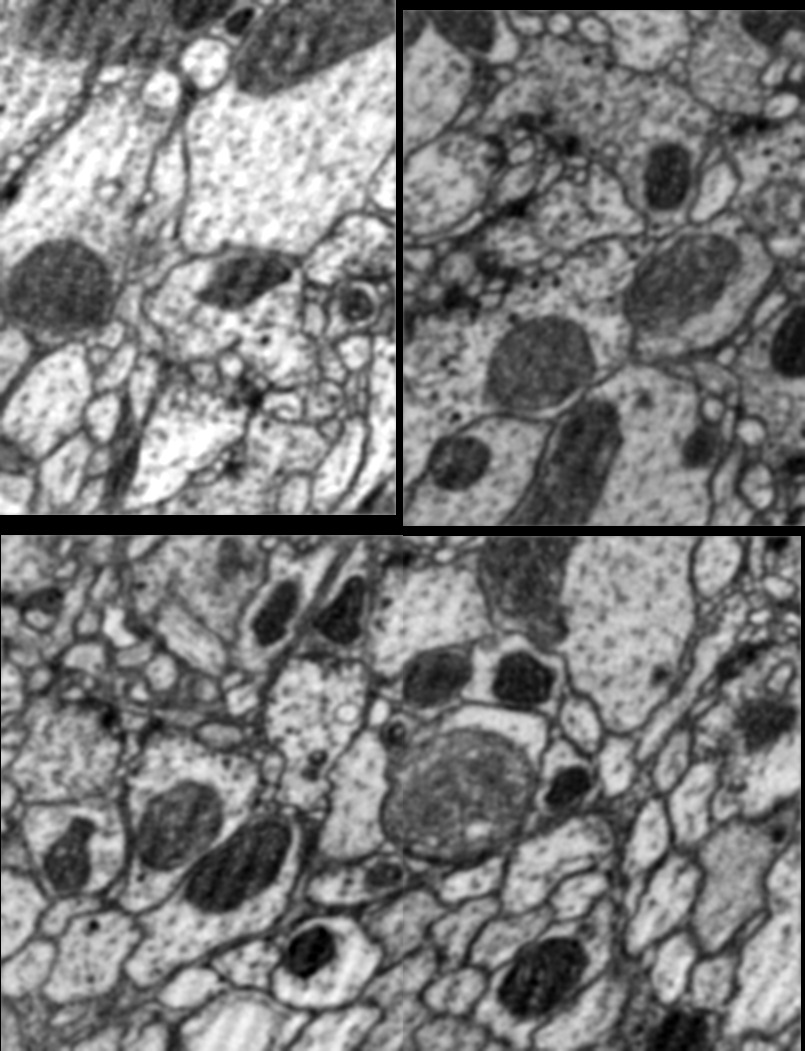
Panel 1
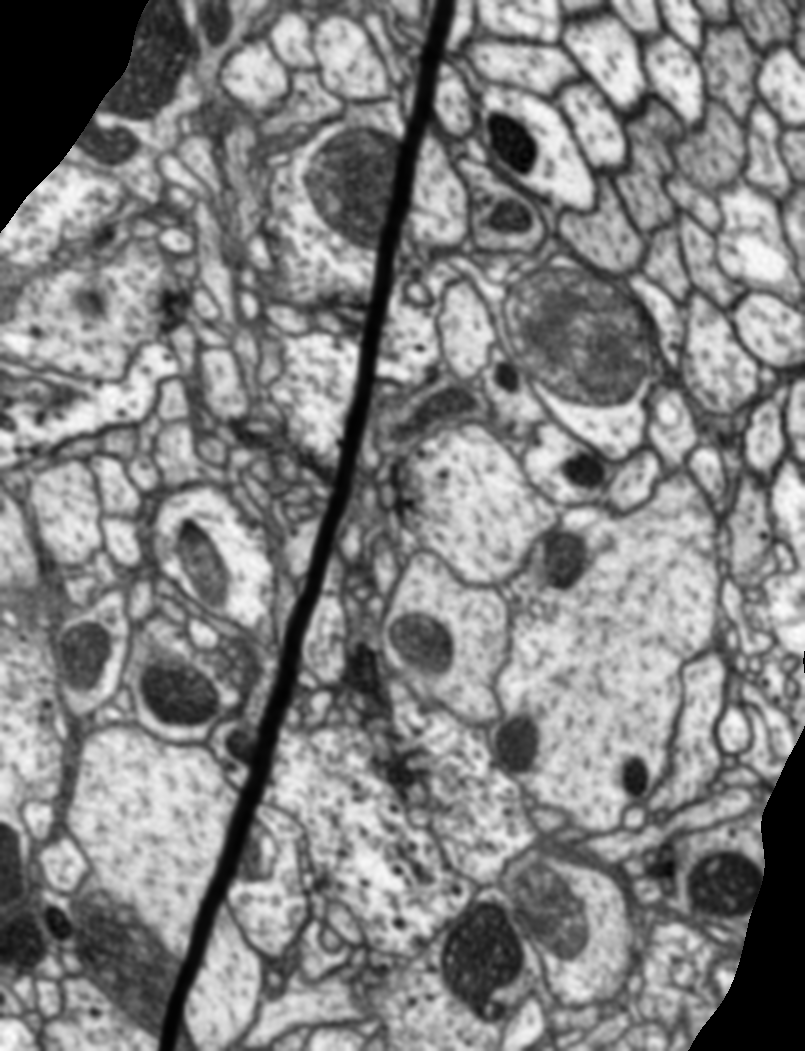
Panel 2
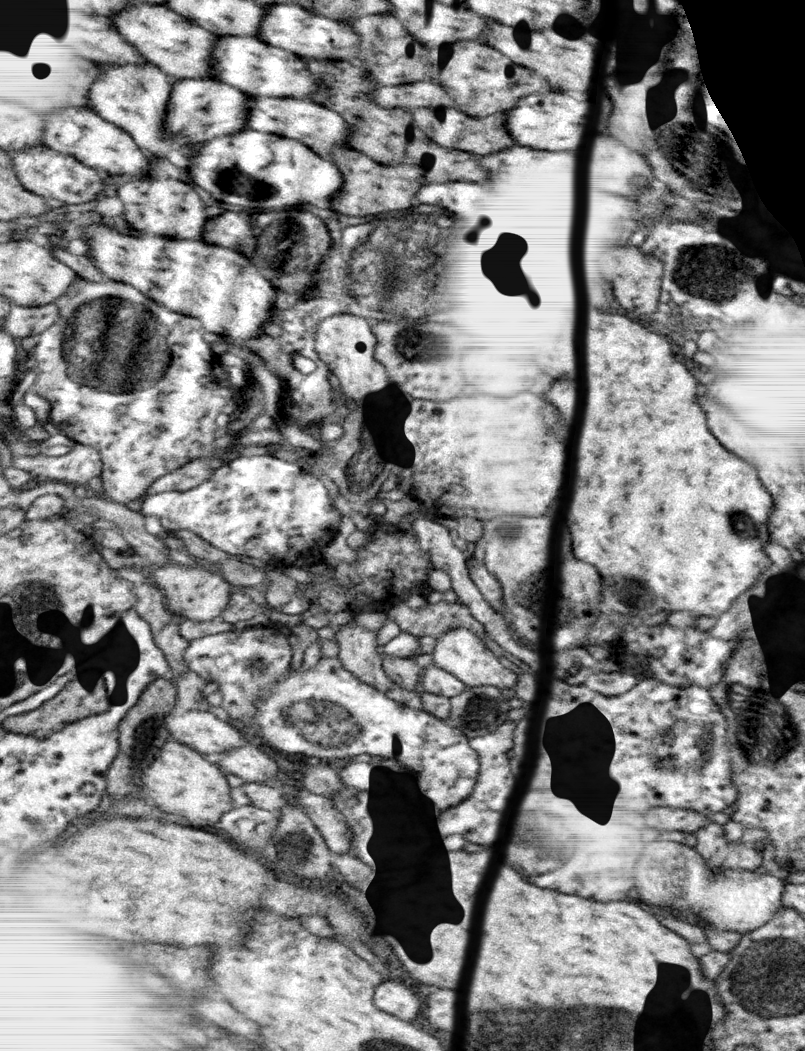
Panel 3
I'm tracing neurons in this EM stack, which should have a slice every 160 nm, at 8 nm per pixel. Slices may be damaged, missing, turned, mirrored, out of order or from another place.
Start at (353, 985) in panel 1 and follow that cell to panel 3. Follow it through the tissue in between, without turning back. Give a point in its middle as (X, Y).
(265, 170)

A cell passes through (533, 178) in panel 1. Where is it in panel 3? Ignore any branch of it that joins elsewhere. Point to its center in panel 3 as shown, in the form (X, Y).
(676, 819)

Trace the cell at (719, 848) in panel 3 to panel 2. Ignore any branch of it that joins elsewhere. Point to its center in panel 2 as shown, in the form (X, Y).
(300, 1001)

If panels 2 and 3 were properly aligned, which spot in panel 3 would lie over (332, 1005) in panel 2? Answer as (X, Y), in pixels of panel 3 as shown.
(714, 882)

